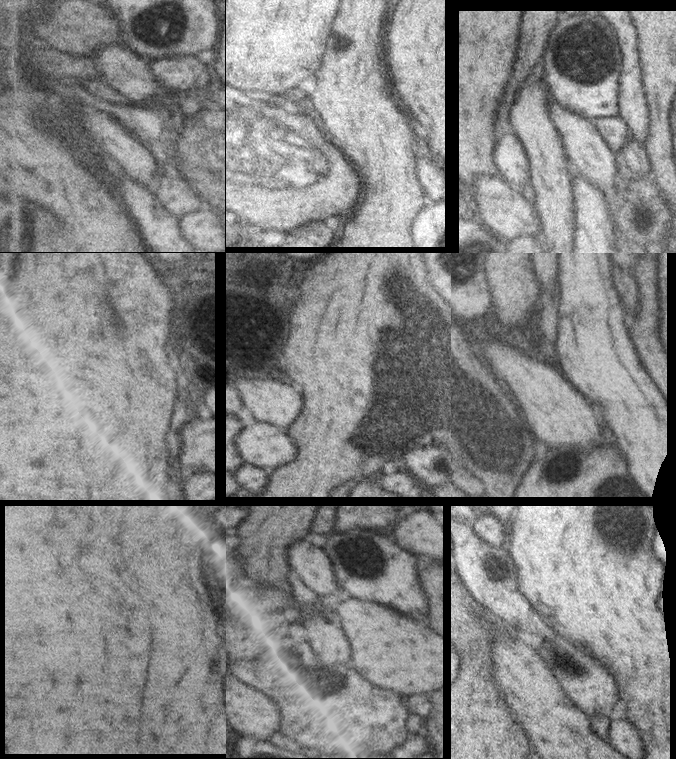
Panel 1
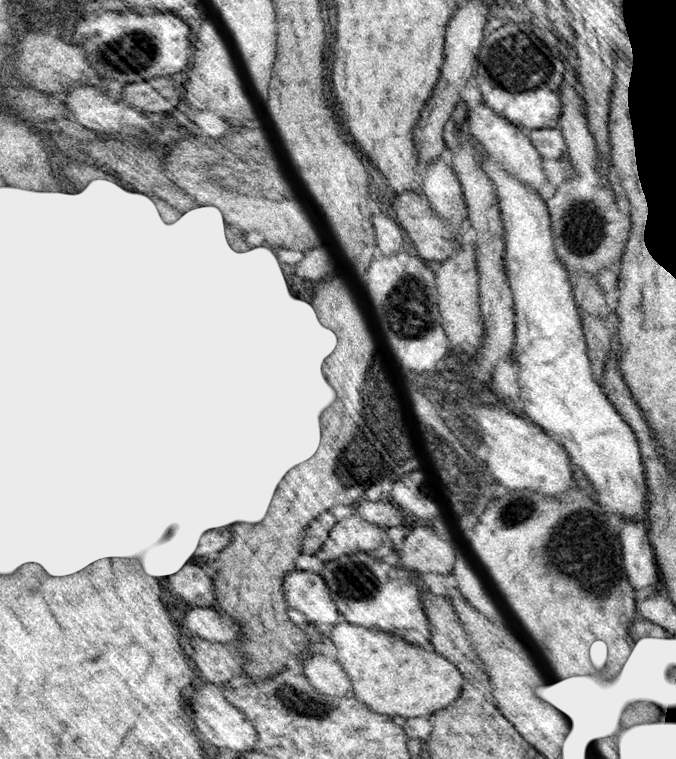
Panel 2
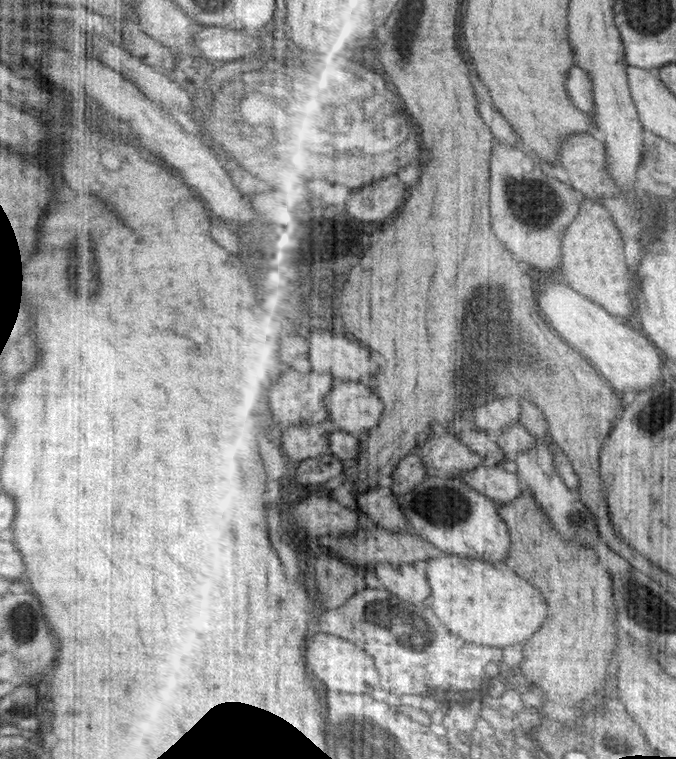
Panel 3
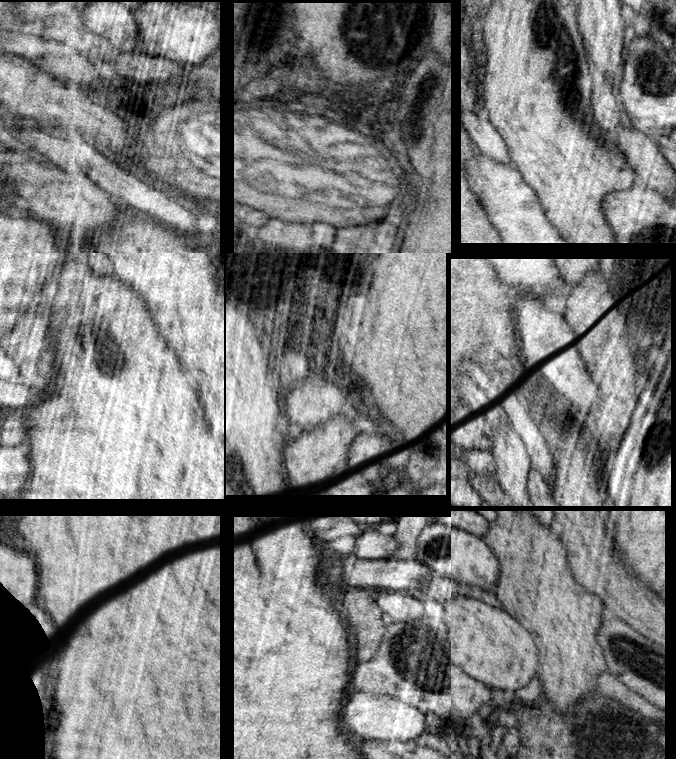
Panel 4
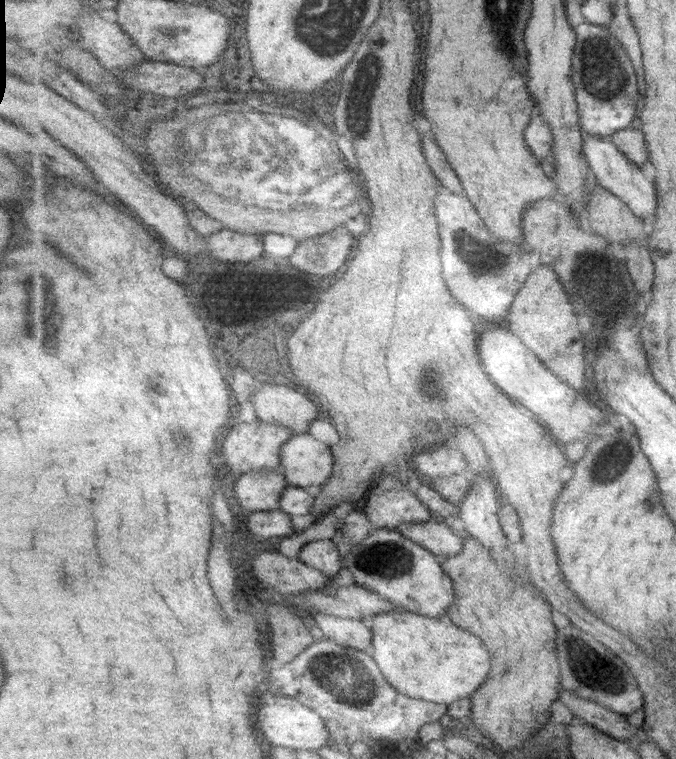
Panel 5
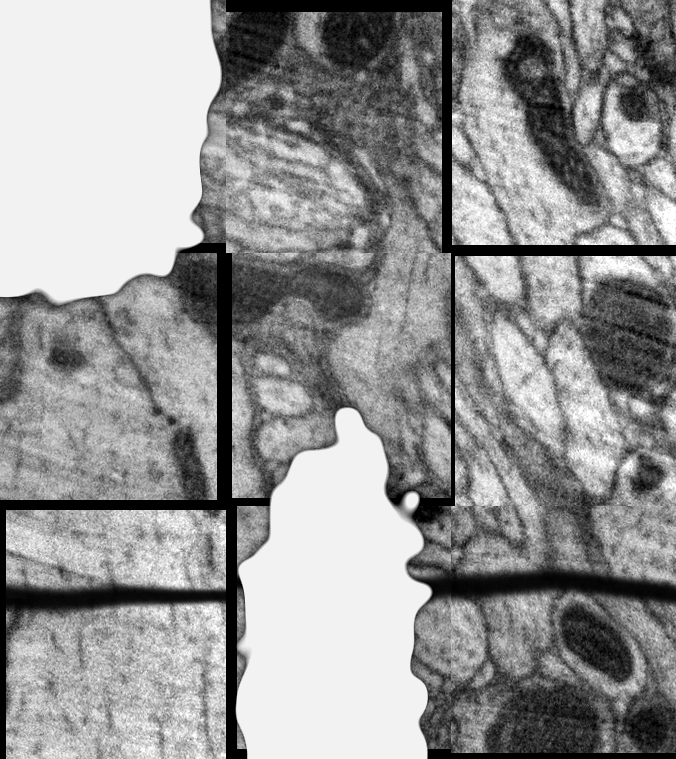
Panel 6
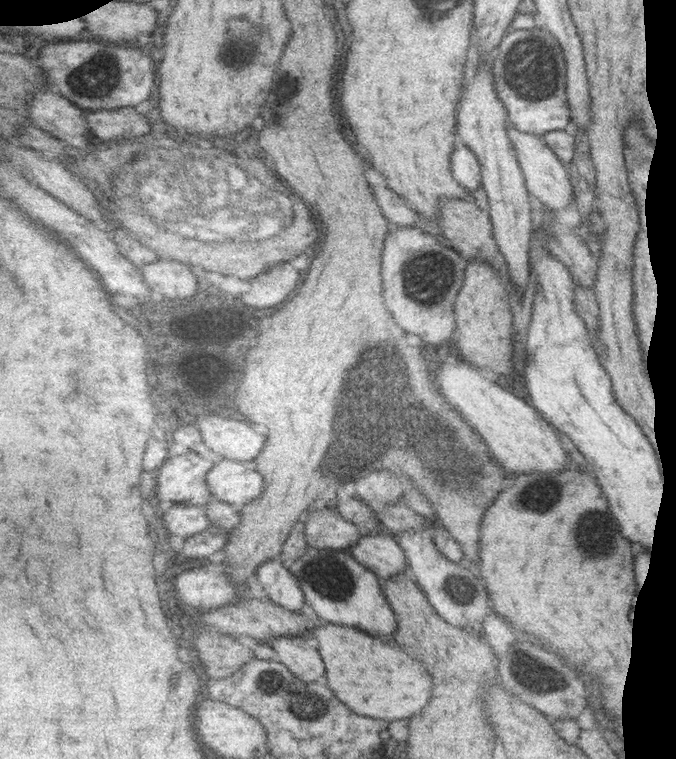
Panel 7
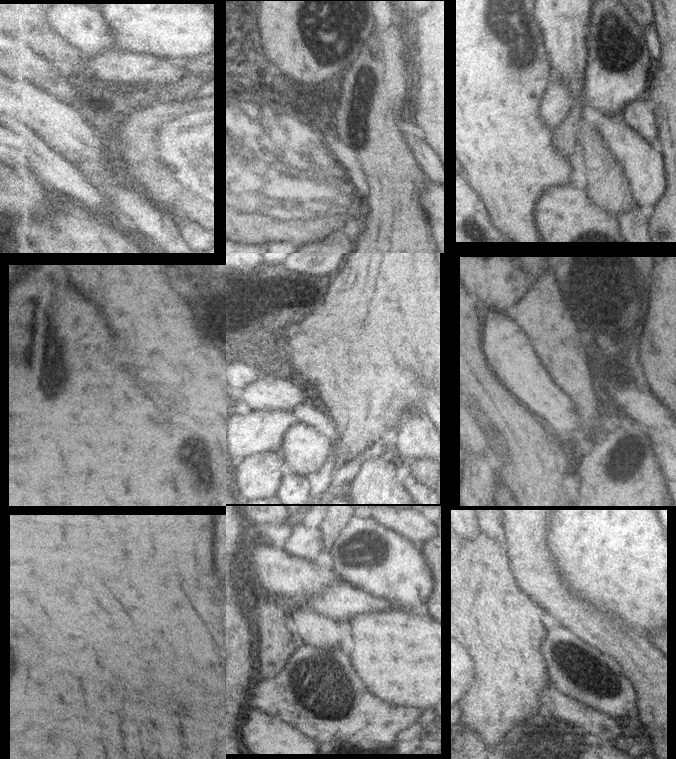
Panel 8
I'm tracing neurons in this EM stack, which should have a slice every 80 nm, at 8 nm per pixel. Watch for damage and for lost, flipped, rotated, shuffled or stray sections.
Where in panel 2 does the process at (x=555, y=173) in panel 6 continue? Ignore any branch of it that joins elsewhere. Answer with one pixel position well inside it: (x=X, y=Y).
(x=388, y=54)

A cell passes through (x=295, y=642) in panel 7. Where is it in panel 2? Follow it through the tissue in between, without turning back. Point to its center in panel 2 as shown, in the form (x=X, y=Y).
(x=326, y=675)

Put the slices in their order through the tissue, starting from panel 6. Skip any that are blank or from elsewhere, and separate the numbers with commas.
6, 4, 8, 5, 3, 7, 1, 2

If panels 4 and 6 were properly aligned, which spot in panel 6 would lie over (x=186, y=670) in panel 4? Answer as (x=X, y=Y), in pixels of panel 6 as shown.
(x=143, y=651)

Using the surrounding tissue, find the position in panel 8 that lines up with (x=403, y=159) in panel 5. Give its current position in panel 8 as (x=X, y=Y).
(x=399, y=167)

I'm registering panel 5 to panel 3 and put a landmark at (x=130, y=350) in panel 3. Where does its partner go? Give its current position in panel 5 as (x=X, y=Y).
(x=82, y=386)

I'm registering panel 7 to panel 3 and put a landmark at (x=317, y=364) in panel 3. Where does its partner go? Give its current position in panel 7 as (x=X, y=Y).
(x=208, y=440)

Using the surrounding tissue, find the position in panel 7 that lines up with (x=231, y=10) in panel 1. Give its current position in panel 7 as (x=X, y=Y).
(x=174, y=61)

